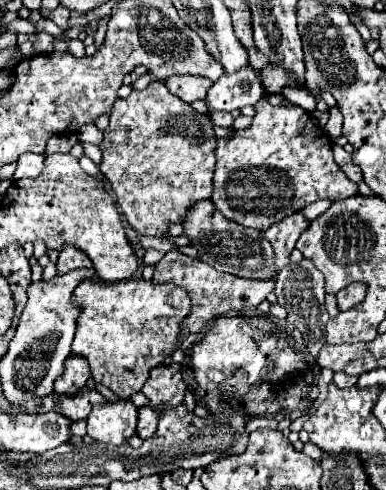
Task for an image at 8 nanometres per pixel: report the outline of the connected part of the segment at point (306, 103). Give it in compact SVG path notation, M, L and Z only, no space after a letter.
M284 87L282 95L294 103L294 105L300 105L302 109L306 109L308 113L312 113L316 109L316 99L314 95L308 91L308 89L292 89L292 87Z

